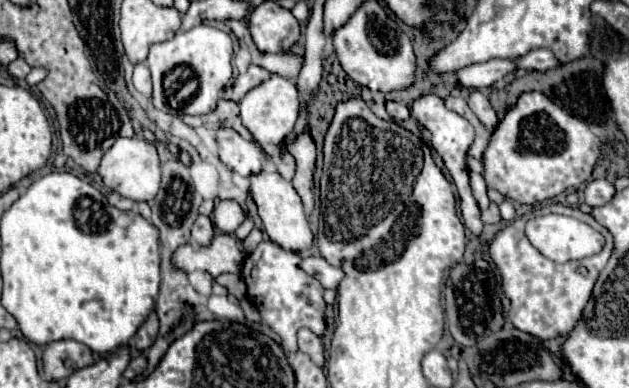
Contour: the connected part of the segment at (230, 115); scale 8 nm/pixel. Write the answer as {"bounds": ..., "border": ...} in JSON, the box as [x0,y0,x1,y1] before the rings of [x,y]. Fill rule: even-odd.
{"bounds":[203,99,253,141],"border":[[[221,99],[217,103],[217,109],[213,113],[207,113],[203,117],[203,125],[205,127],[231,127],[235,129],[243,139],[251,141],[253,135],[247,131],[247,127],[243,127],[241,123],[241,115],[239,115],[239,105],[235,101],[227,101],[227,99]]]}

